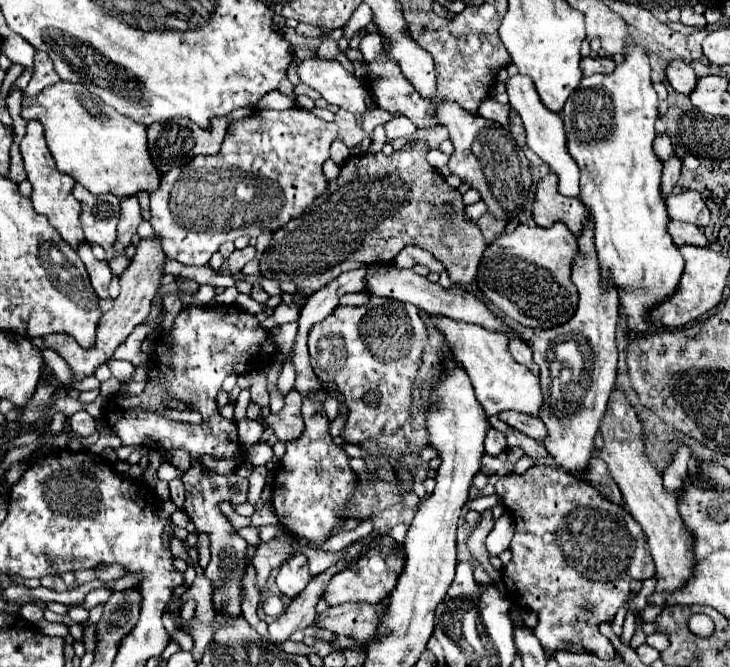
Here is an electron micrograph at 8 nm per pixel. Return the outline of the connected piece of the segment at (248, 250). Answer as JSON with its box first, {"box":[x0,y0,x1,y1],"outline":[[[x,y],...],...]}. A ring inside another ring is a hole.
{"box":[219,245,256,274],"outline":[[[248,245],[247,247],[239,250],[236,249],[227,260],[225,260],[225,264],[221,266],[221,272],[219,274],[235,274],[235,272],[239,272],[249,260],[253,260],[256,255],[256,249],[252,245]]]}

